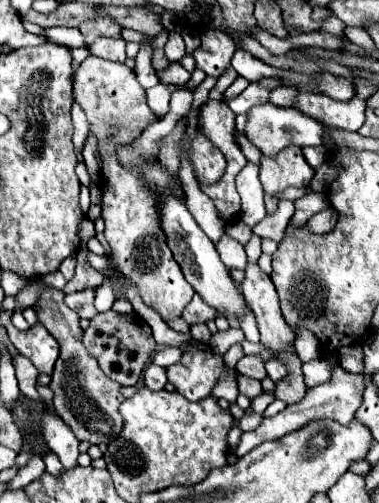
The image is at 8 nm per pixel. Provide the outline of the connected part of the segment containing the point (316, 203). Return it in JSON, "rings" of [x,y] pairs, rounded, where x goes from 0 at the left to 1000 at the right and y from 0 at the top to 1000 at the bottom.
{"rings":[[[810,382],[799,394],[778,398],[778,429],[773,429],[773,445],[778,449],[799,449],[821,429],[831,429],[836,421],[847,421],[852,414],[863,414],[863,394],[858,386],[836,386],[836,382]]]}

